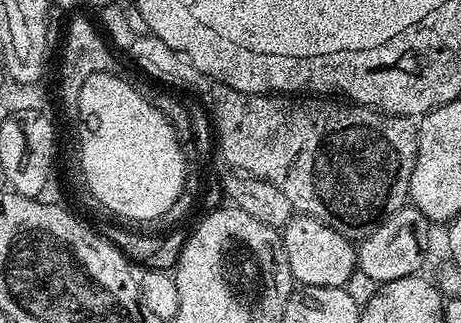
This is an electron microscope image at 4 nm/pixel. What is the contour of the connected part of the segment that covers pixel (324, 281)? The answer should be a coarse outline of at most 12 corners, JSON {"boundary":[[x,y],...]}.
{"boundary":[[308,214],[281,231],[300,287],[357,274],[352,239]]}

